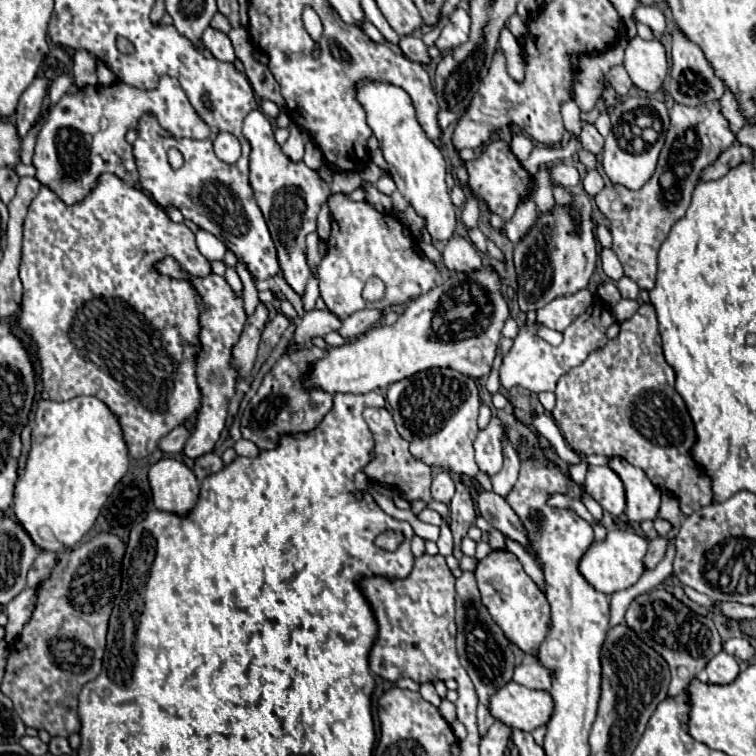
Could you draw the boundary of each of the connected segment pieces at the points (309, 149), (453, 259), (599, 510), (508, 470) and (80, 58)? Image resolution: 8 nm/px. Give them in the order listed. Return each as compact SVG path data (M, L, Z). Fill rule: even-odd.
M309 141L309 143L305 145L305 157L303 157L303 163L305 163L305 165L309 165L311 169L315 169L315 171L323 165L321 151L317 149L317 145L315 145L313 141Z
M453 235L447 241L443 249L443 259L451 271L473 271L481 267L481 257L477 249L461 235Z
M581 487L581 501L585 503L585 507L589 509L589 513L591 513L597 521L601 521L601 519L603 519L603 507L601 507L597 501L593 501L593 499L583 491L583 487Z
M509 439L503 443L503 459L505 459L503 461L503 469L491 479L491 483L493 483L493 491L495 493L499 493L501 497L507 497L507 493L513 489L513 485L517 481L519 467L521 467L519 455L517 455L517 451L511 445Z
M77 51L73 55L73 77L75 85L83 89L85 85L95 85L97 75L95 75L95 59L87 51Z

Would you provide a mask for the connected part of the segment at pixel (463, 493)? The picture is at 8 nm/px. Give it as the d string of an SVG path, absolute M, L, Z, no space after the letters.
M461 475L455 487L457 491L449 503L449 527L453 533L453 555L459 561L463 557L461 539L467 535L467 529L473 525L477 517L477 505L475 505L477 493L473 487L473 479L469 475Z

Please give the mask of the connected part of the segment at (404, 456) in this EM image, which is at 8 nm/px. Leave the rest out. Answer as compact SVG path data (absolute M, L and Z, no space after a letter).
M383 407L383 409L365 409L363 417L369 425L369 431L373 435L373 459L363 467L363 473L369 477L369 481L377 481L383 485L391 485L395 489L401 491L401 495L405 495L407 499L421 499L425 503L431 501L429 497L429 487L431 487L431 467L425 465L423 461L413 461L411 453L409 453L409 445L405 445L405 439L401 439L401 435L397 435L395 431L389 433L389 427L393 425L391 413Z

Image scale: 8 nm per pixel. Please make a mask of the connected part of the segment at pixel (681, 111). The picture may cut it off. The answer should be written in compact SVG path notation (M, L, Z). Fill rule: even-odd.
M713 101L713 105L699 105L697 109L673 105L669 117L671 125L653 177L637 191L613 183L605 185L603 191L595 195L597 207L609 219L613 251L617 253L625 275L633 279L639 289L645 291L651 291L655 287L657 249L667 239L671 227L685 217L685 211L691 203L691 195L701 181L703 169L713 165L717 157L735 141L735 135L729 131L717 101Z

